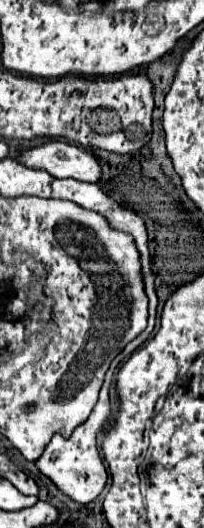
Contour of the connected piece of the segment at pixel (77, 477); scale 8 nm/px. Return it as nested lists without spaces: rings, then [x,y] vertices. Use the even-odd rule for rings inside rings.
[[[151,299],[151,309],[149,309],[149,323],[147,323],[147,329],[135,337],[123,351],[112,361],[104,378],[104,383],[99,392],[99,401],[95,405],[95,409],[91,411],[91,415],[87,417],[87,421],[83,425],[79,425],[75,429],[75,433],[69,437],[69,439],[63,439],[61,435],[55,435],[49,445],[45,447],[43,455],[37,459],[37,467],[43,475],[47,475],[69,499],[73,499],[75,503],[81,503],[81,505],[87,505],[91,503],[95,497],[99,497],[99,493],[103,491],[105,483],[107,483],[107,471],[105,471],[105,465],[99,457],[99,451],[97,451],[97,433],[103,429],[103,425],[107,423],[109,415],[111,415],[111,403],[109,403],[109,387],[114,382],[114,374],[119,366],[126,358],[128,358],[135,349],[139,349],[147,337],[151,335],[153,327],[155,327],[155,309],[157,309],[157,301]]]

